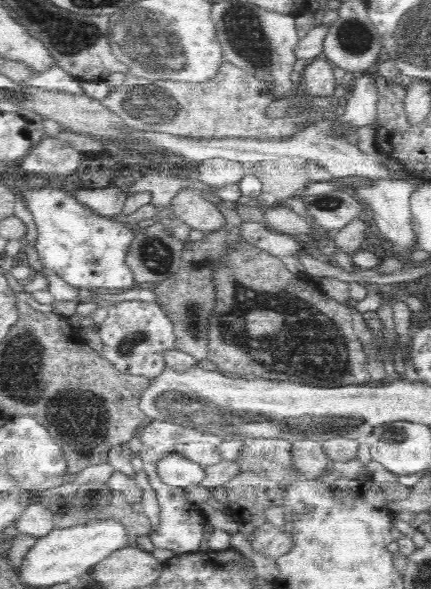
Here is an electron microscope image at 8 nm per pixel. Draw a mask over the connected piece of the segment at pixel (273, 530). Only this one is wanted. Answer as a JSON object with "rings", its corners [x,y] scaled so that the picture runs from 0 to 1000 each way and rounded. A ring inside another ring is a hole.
{"rings":[[[613,885],[606,895],[587,902],[582,929],[613,944],[645,947],[680,932],[677,905],[661,902],[659,895],[643,896]]]}

